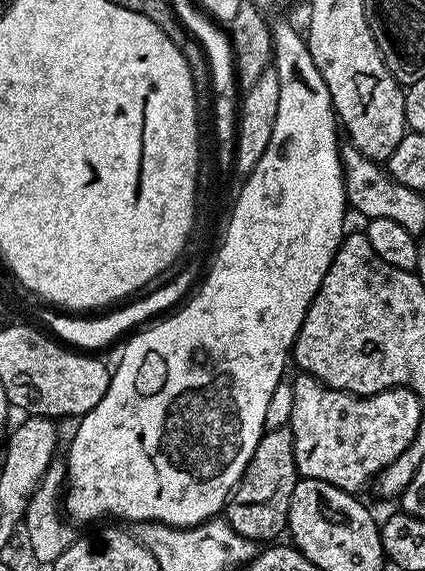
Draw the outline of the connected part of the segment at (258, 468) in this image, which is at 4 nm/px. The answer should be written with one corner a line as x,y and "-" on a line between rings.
274,427
265,430
263,437
258,441
258,449
254,449
254,457
250,457
250,465
246,465
240,484
233,491
226,504
226,518
228,524
242,537
253,541
276,541
281,534
285,534
290,513
290,497
294,497
294,485
298,478
298,465
294,459
294,437
292,429

